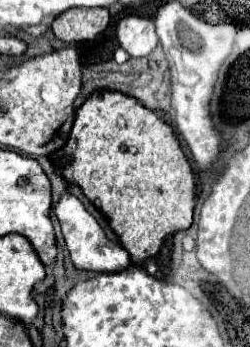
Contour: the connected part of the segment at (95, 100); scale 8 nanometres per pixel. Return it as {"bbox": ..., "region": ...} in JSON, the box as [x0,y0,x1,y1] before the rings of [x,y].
{"bbox":[54,92,196,266],"region":[[[94,92],[94,94],[78,108],[78,122],[74,122],[66,146],[64,146],[62,150],[58,150],[58,152],[54,154],[54,158],[56,158],[56,156],[66,156],[66,158],[68,158],[68,164],[62,168],[62,170],[64,170],[64,178],[66,178],[68,182],[78,184],[78,186],[82,188],[84,196],[86,196],[98,210],[102,210],[102,212],[106,214],[106,218],[108,218],[108,222],[110,222],[110,228],[112,228],[114,234],[118,236],[120,244],[128,250],[132,264],[142,266],[148,258],[154,258],[154,256],[158,254],[158,250],[160,250],[160,246],[162,246],[162,242],[164,242],[164,238],[166,238],[168,234],[176,234],[176,232],[180,232],[180,230],[188,230],[188,228],[190,228],[190,224],[192,224],[192,212],[194,212],[194,204],[196,204],[196,200],[194,200],[194,174],[192,174],[190,162],[186,160],[186,156],[184,156],[182,148],[180,148],[180,142],[178,142],[174,130],[172,130],[164,120],[160,120],[152,110],[148,110],[146,106],[142,106],[136,98],[126,96],[126,94],[120,94],[120,92]]]}

